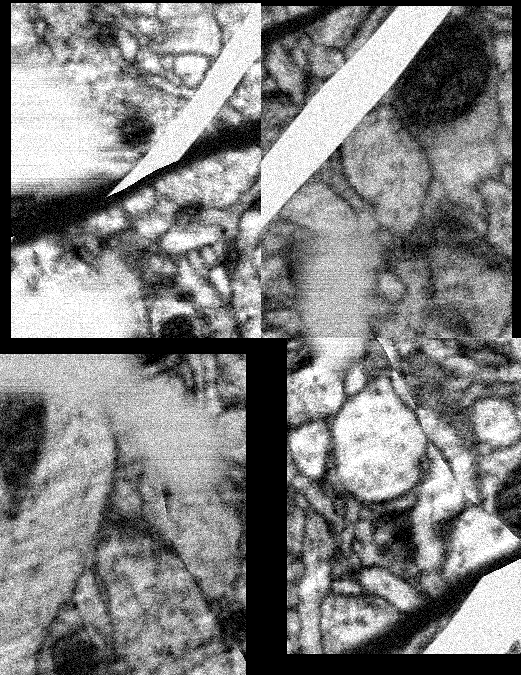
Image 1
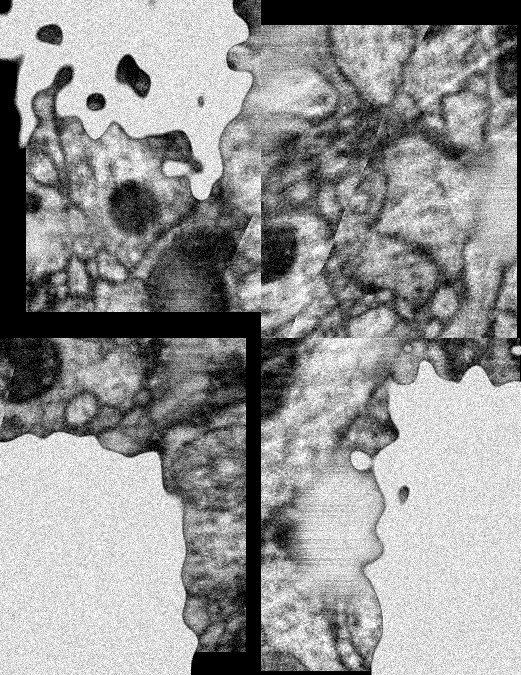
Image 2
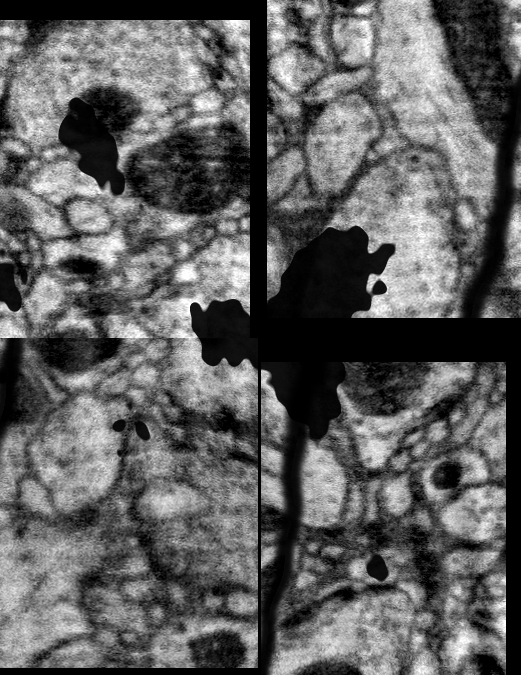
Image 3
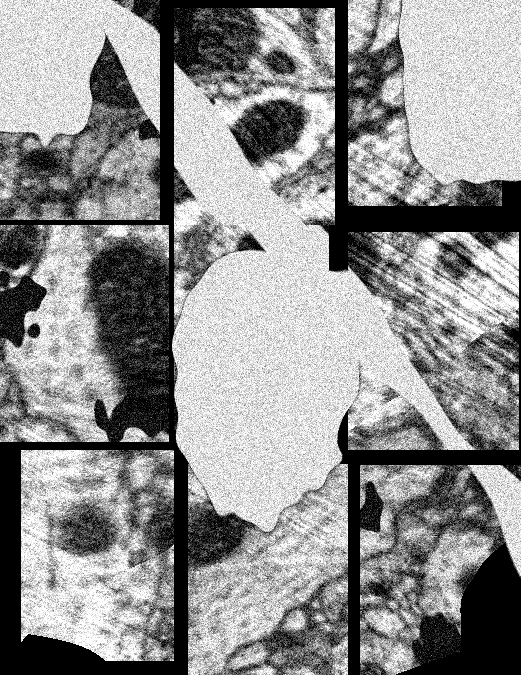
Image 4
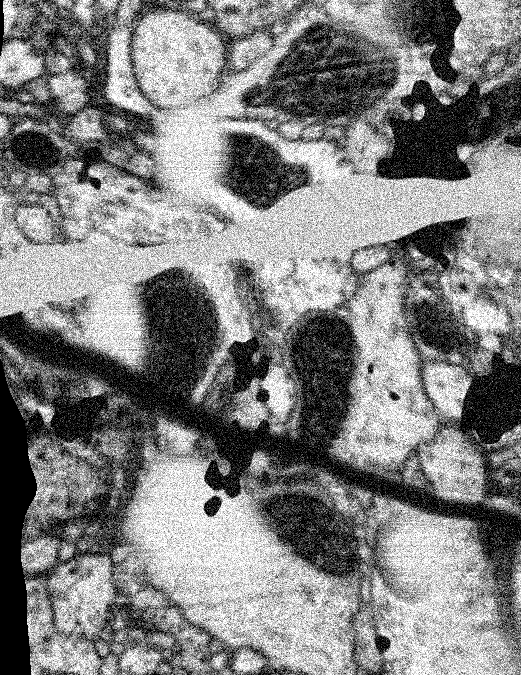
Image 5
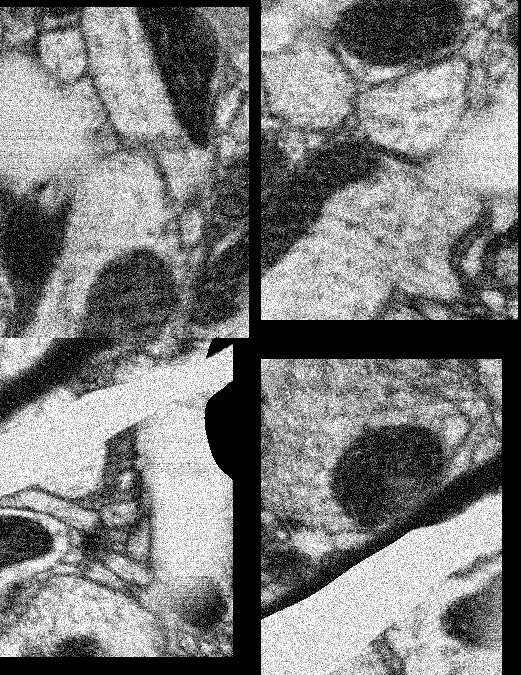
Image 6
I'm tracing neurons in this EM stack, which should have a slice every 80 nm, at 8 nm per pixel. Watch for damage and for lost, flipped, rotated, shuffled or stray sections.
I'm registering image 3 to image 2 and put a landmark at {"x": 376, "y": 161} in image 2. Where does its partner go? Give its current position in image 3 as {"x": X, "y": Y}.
{"x": 63, "y": 560}

